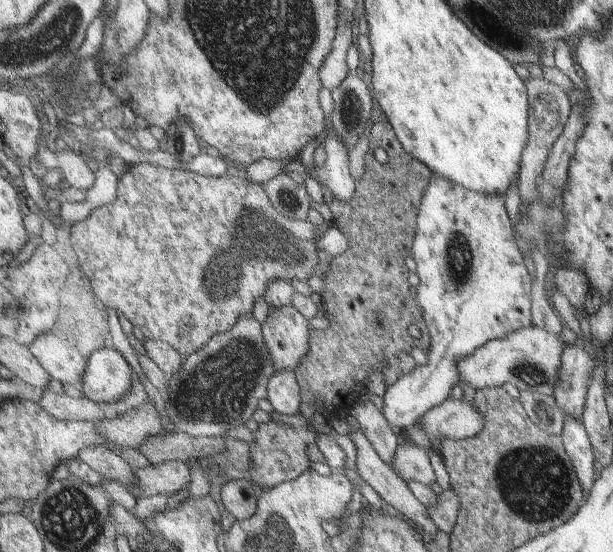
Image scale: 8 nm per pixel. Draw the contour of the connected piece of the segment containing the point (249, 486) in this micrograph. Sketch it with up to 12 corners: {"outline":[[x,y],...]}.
{"outline":[[249,478],[223,483],[219,495],[237,522],[255,514],[258,491]]}

